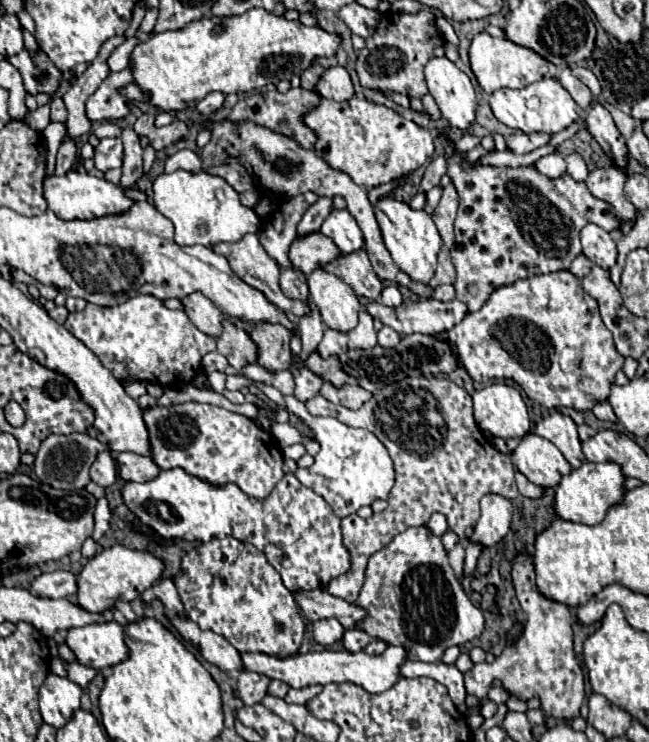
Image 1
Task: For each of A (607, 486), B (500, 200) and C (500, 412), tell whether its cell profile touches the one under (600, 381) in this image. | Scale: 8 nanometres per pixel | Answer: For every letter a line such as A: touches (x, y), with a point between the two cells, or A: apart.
A: apart
B: touches (515, 282)
C: touches (491, 381)

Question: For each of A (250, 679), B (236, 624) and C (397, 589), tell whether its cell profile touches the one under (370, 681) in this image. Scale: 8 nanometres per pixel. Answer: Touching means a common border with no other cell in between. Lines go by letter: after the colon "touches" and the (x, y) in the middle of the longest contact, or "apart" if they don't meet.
A: touches (258, 673)
B: touches (269, 654)
C: touches (401, 646)

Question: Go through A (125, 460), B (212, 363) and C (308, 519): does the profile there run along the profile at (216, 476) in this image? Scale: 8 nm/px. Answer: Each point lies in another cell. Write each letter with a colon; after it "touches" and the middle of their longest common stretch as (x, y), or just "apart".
A: touches (155, 463)
B: apart
C: touches (224, 482)

